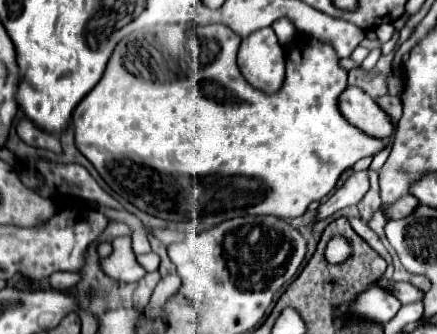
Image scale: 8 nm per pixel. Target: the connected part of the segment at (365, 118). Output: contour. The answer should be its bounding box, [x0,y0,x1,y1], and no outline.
[339,87,397,170]

